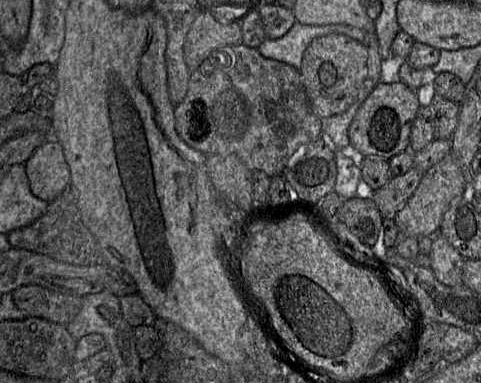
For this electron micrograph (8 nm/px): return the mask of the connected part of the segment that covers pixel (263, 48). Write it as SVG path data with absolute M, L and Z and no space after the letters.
M295 22L291 29L281 38L266 38L258 47L260 54L300 69L304 51L317 37L328 34L343 34L362 43L366 32L344 24L305 25Z

